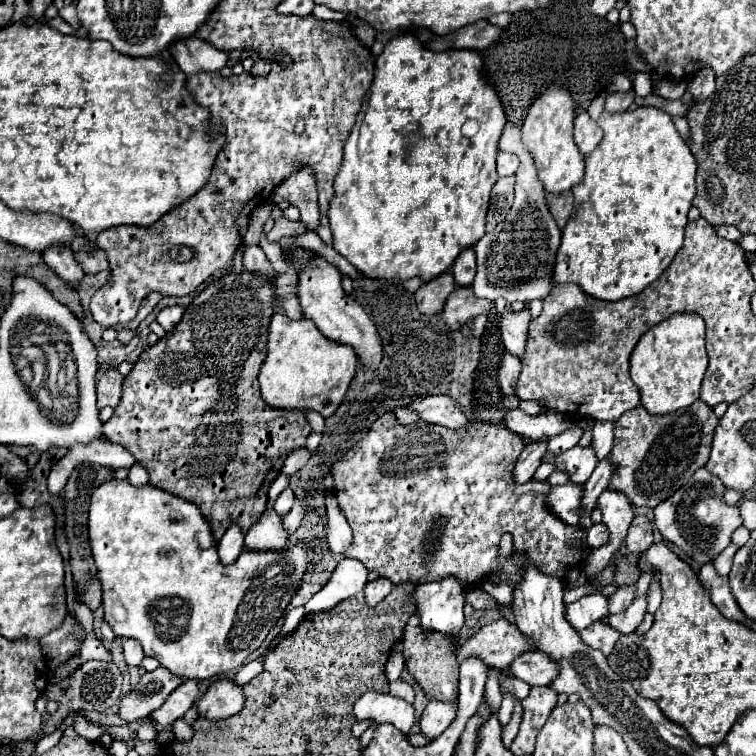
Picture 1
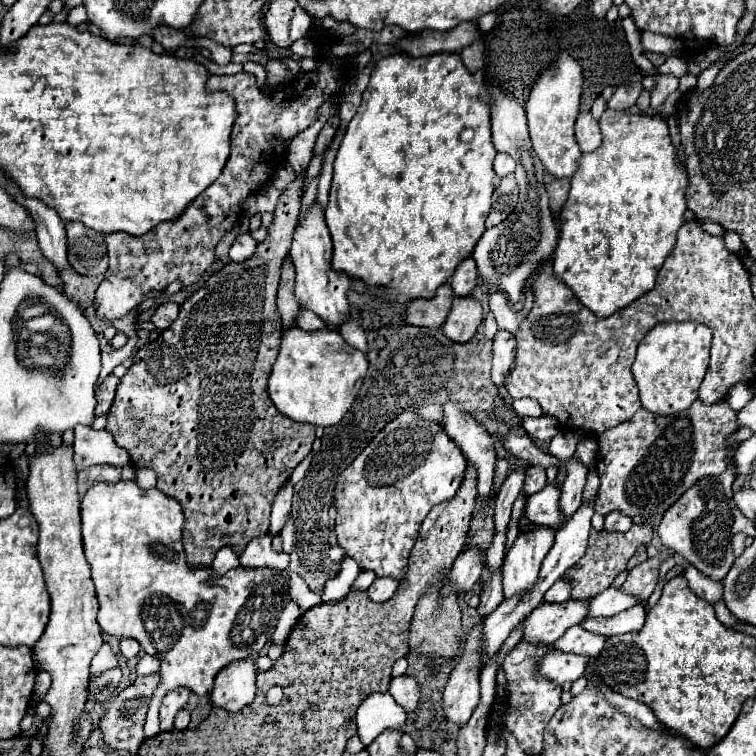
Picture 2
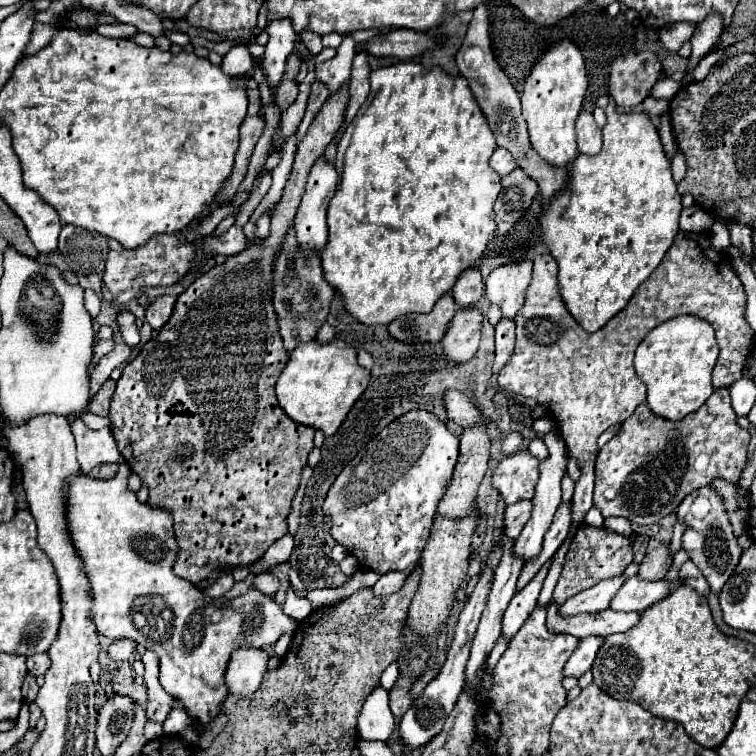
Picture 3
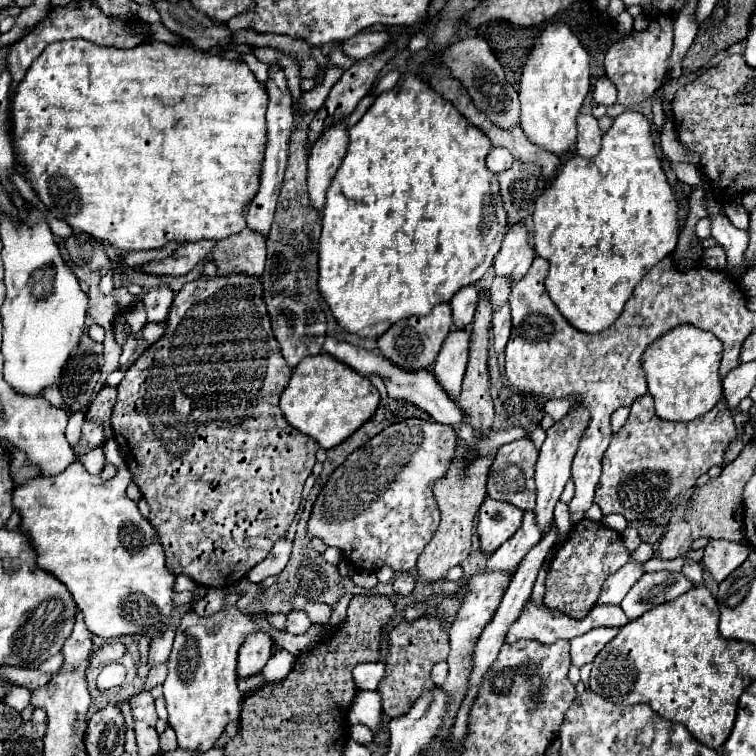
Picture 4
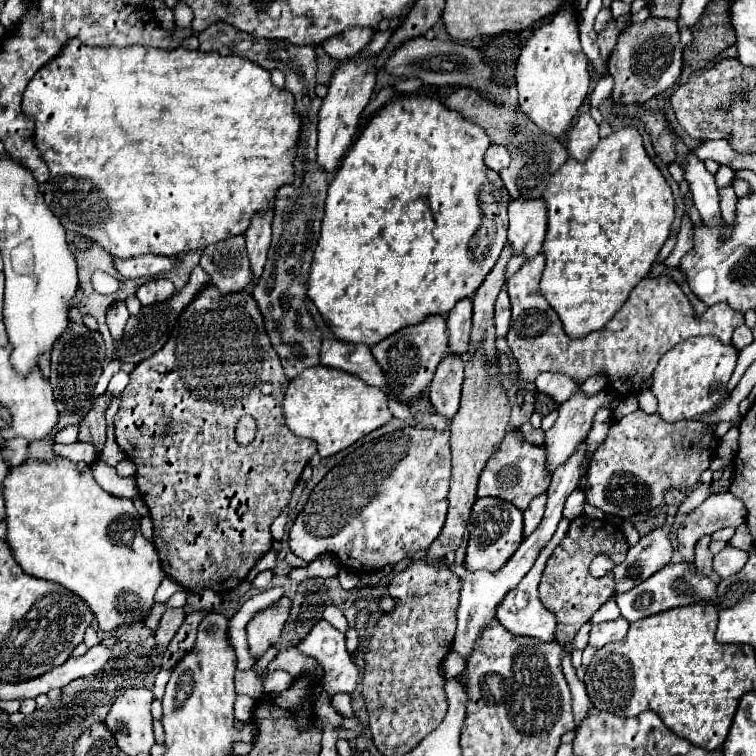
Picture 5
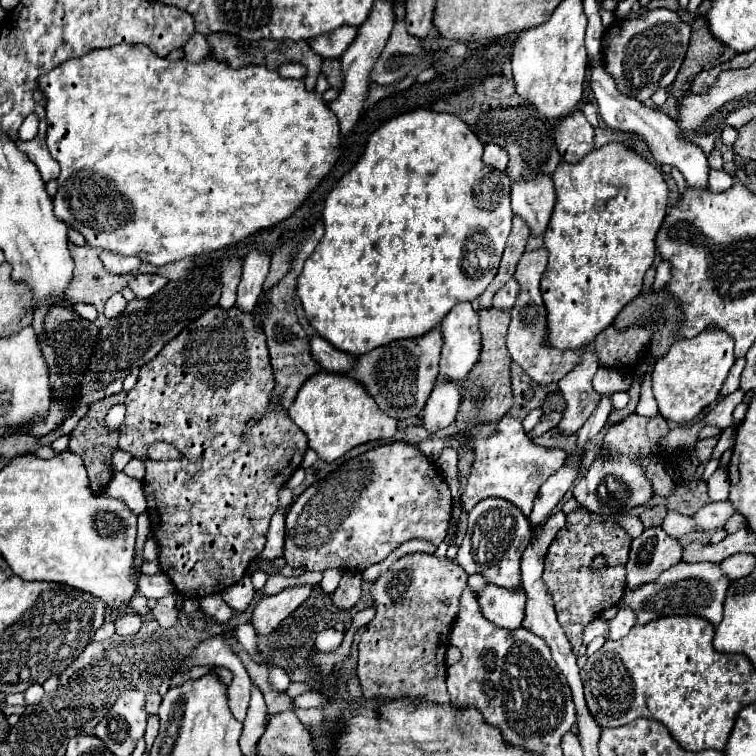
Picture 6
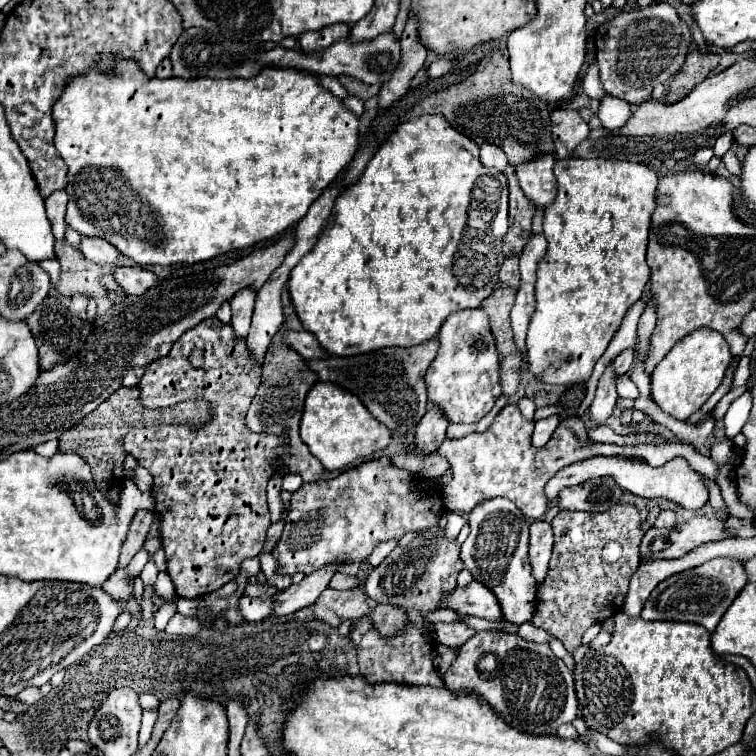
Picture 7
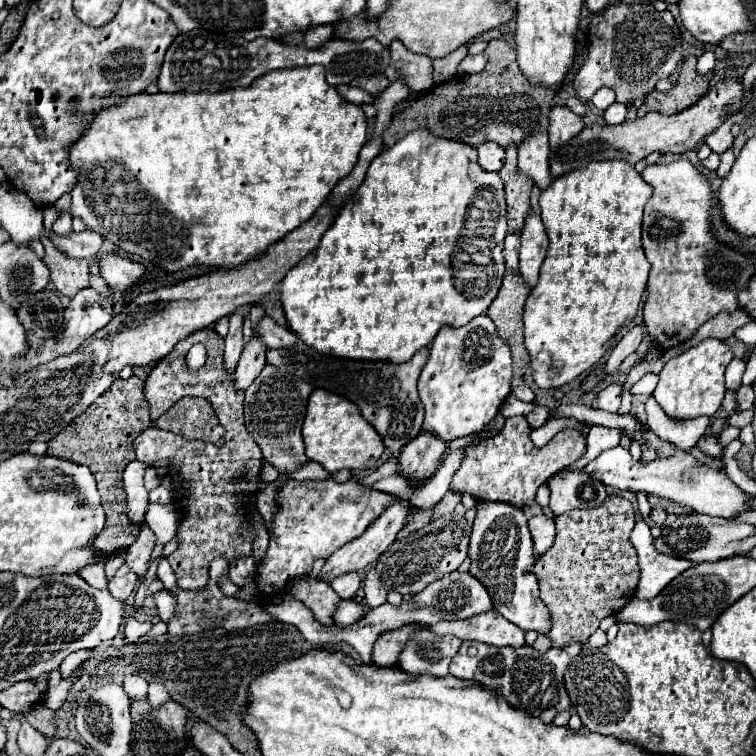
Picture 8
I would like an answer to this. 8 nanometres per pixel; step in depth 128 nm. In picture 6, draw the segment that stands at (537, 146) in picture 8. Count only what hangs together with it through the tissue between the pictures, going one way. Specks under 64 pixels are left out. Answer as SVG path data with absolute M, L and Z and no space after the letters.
M550 176L512 182L512 210L530 226L532 234L544 234L554 202L556 194Z

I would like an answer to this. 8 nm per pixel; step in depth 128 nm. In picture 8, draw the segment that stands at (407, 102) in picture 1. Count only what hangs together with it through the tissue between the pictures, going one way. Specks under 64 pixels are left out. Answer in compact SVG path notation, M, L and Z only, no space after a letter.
M416 130L396 142L392 148L384 148L370 164L366 180L356 190L356 194L342 206L334 224L326 230L320 240L320 246L308 254L296 268L292 268L284 280L280 282L280 302L284 308L284 316L288 322L288 330L298 334L298 338L314 348L320 354L350 358L350 360L378 360L390 364L408 362L420 348L430 346L436 338L438 330L444 326L460 328L468 324L472 318L486 314L488 306L498 294L504 276L504 256L502 244L506 236L506 202L504 202L504 182L496 172L486 172L480 168L476 160L476 148L464 142L450 142L442 138L434 138L428 130Z

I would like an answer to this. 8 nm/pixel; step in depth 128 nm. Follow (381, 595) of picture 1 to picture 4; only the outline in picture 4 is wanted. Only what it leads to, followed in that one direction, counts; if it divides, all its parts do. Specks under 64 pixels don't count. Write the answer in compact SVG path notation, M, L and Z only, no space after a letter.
M412 572L398 574L398 576L394 578L394 584L392 584L394 592L400 594L400 596L410 596L412 590L414 590L414 586L416 586L416 576L414 576Z

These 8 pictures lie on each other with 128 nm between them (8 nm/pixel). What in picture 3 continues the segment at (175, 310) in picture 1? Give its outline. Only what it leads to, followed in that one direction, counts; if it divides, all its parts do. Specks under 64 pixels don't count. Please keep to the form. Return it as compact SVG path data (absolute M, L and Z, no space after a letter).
M158 296L158 298L146 308L146 322L148 322L154 330L160 330L160 328L168 322L168 318L172 316L174 302L176 302L174 296Z

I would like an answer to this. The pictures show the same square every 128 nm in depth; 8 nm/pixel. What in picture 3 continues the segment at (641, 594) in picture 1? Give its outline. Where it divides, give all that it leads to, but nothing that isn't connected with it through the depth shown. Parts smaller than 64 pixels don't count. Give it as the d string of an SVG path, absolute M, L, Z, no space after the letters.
M550 604L546 626L548 626L548 632L554 632L554 634L572 634L576 638L586 638L586 636L608 638L610 634L616 634L616 632L628 632L638 620L640 620L640 614L614 612L614 610L560 618L556 606Z

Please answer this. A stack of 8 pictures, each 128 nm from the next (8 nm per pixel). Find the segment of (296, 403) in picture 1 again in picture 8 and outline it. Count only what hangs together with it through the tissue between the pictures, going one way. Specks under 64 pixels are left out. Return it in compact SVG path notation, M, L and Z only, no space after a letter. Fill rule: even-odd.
M314 390L308 400L308 410L302 426L302 438L306 444L306 456L322 464L328 472L338 472L342 468L360 472L374 470L380 456L384 454L384 442L376 430L360 416L356 404L338 396L330 390ZM512 416L506 420L504 428L478 444L466 448L466 458L456 472L450 490L460 494L472 494L476 500L482 502L508 502L514 506L536 506L534 494L542 486L542 482L552 476L556 470L568 468L576 462L586 450L586 438L572 428L560 430L544 448L534 448L532 440L528 438L530 428L524 416Z

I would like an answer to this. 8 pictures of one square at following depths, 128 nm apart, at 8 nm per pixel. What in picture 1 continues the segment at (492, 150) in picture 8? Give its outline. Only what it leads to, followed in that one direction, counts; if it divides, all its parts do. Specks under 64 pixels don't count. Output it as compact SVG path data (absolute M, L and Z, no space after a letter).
M498 152L498 176L512 176L518 168L518 158L510 152Z

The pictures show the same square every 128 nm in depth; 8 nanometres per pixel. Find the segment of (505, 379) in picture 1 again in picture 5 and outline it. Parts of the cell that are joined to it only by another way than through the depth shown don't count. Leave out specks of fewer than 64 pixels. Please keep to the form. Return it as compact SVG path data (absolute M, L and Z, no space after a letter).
M502 288L498 298L496 298L496 316L494 316L494 322L496 322L496 336L498 338L506 336L508 326L510 326L510 300L508 300L506 288Z

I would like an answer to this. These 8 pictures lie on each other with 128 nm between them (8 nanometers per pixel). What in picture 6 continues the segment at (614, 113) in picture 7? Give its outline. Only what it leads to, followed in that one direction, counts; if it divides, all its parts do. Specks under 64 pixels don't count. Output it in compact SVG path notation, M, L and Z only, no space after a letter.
M602 62L592 66L590 86L592 86L594 96L596 96L600 118L604 120L604 124L608 128L612 128L612 130L626 130L626 132L628 130L636 130L636 134L640 134L646 140L646 144L650 146L650 150L652 150L652 154L654 154L658 164L668 164L668 166L678 168L682 172L682 176L686 178L690 188L704 188L704 186L708 186L708 160L706 160L704 152L698 146L686 142L680 136L680 128L678 128L674 118L670 118L662 110L654 110L654 108L644 106L636 98L628 98L628 96L620 94L616 84L614 84L614 80L606 74Z

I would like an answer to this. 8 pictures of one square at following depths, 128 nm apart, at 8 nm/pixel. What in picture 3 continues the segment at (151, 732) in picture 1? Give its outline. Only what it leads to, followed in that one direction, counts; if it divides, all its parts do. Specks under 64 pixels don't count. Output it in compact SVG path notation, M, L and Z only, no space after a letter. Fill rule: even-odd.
M122 462L118 474L110 480L96 480L86 474L72 474L66 484L66 514L68 530L76 552L82 558L84 572L88 574L92 608L90 618L94 620L96 632L120 640L130 638L148 650L156 652L160 658L160 684L170 692L186 710L188 726L178 734L188 746L198 744L196 726L208 726L222 712L222 702L228 698L228 688L224 682L224 672L230 654L240 646L274 646L280 638L280 628L274 626L274 598L260 594L258 590L248 590L246 596L238 596L232 602L198 602L196 608L196 586L172 572L176 560L176 540L172 534L172 514L166 510L150 508L140 504L136 494L128 490L128 466ZM192 616L202 620L202 640L198 644L198 626L192 626Z

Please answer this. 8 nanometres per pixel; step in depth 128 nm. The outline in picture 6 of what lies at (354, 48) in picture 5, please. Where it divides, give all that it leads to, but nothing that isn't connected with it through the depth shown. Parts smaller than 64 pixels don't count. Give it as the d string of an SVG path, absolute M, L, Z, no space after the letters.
M340 26L340 28L332 30L332 32L328 32L328 34L320 36L320 38L308 40L308 44L322 58L340 58L344 54L344 50L356 38L356 32L358 32L356 26Z

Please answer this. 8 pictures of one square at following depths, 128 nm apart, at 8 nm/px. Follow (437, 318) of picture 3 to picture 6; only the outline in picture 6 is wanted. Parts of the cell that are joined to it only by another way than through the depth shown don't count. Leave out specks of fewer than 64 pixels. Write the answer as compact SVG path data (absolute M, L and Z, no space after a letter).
M434 328L434 330L430 330L428 334L424 334L424 336L416 338L416 340L396 340L392 344L374 348L372 352L358 356L356 364L348 372L342 372L342 374L346 374L346 376L354 378L356 382L360 382L366 388L366 392L376 400L376 404L380 406L380 410L384 414L388 414L390 418L394 418L398 422L404 422L404 420L420 416L420 412L422 412L422 408L424 408L436 380L438 380L440 348L442 348L442 332L438 328Z

